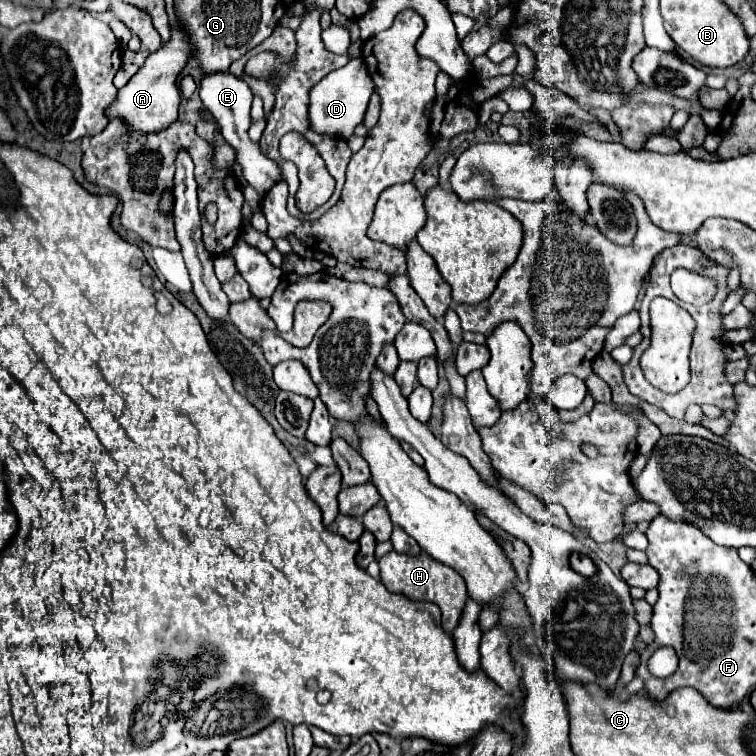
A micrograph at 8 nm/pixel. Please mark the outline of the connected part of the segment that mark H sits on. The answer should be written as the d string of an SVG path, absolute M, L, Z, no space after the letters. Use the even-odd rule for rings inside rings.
M394 550L388 552L386 556L382 556L378 560L378 566L380 566L380 578L390 592L398 592L398 594L406 594L408 598L428 600L428 602L438 604L442 610L444 630L450 634L456 628L464 602L466 602L466 584L456 570L452 570L450 566L446 566L442 562L436 562L426 552L422 552L418 556L410 556L410 554L400 554Z

